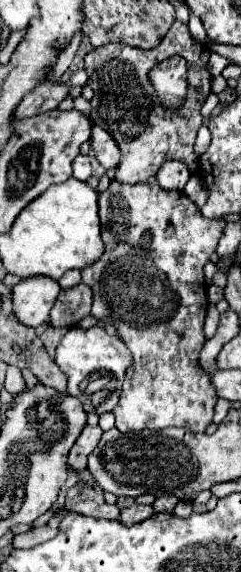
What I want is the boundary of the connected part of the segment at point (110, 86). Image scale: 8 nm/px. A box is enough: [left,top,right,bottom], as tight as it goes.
[84,21,212,183]

